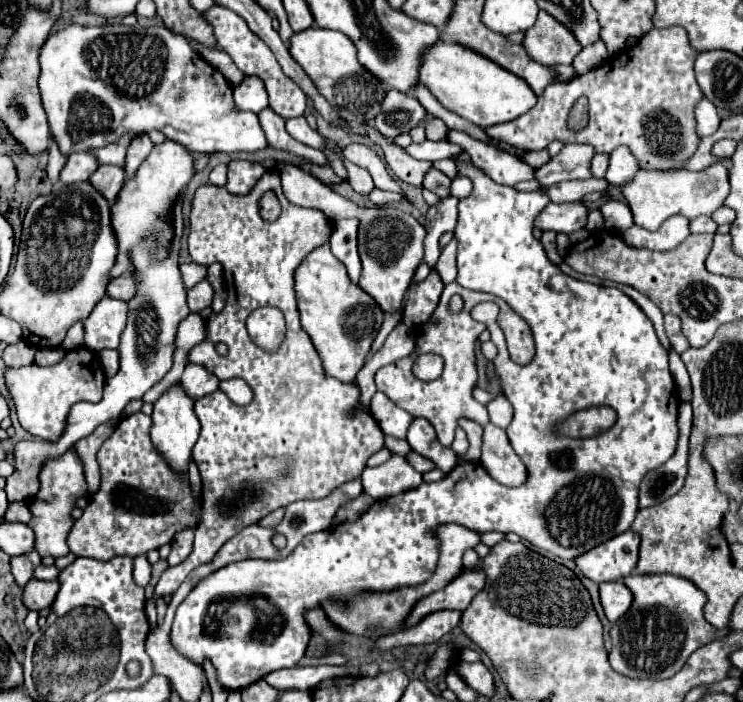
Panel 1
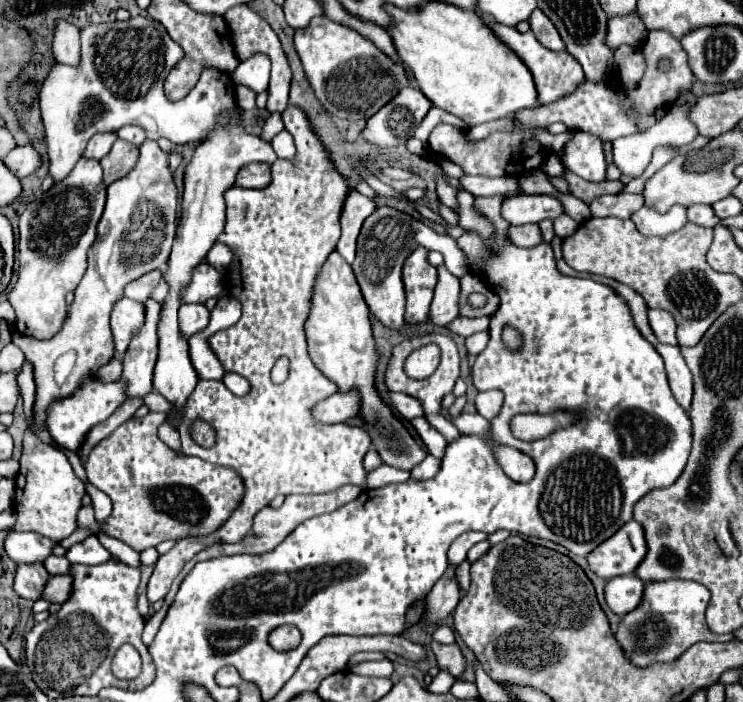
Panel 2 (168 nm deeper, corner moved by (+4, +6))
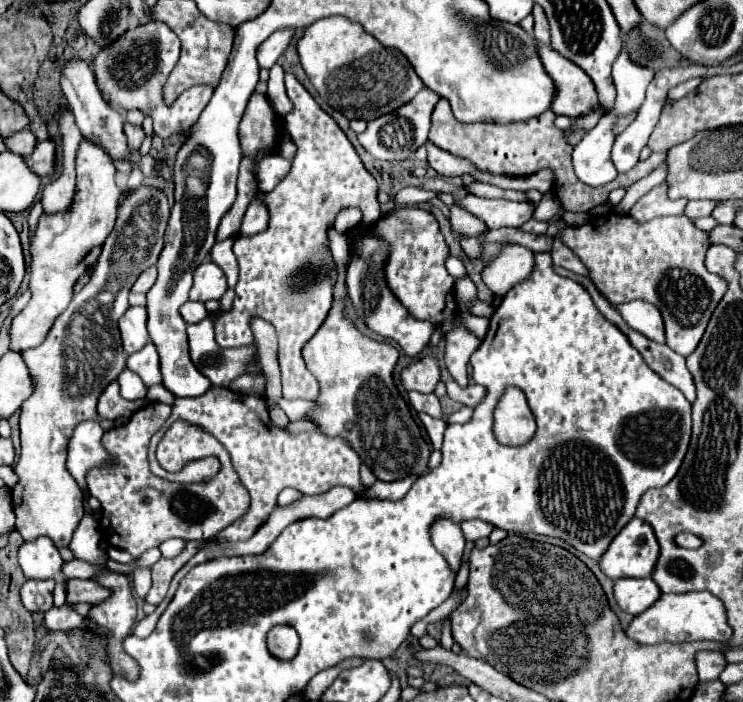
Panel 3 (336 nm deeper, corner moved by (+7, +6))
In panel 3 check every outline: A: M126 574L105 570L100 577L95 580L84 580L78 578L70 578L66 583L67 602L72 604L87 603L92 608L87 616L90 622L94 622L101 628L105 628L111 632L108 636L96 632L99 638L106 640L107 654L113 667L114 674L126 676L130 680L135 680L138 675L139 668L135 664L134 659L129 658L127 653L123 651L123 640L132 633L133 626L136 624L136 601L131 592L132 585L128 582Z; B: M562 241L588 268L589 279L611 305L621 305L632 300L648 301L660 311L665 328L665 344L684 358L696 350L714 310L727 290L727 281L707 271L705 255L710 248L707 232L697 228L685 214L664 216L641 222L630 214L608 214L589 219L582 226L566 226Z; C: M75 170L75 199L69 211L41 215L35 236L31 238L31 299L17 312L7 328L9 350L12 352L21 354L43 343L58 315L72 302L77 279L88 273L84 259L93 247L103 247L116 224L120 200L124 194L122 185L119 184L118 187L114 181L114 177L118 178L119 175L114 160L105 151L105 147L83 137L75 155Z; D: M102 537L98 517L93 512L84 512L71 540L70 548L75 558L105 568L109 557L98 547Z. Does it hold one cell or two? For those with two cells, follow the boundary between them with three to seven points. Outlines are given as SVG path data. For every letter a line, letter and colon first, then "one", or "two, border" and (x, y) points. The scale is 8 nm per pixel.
A: two, border (94, 581), (107, 586), (112, 593), (104, 600), (92, 606)
B: one
C: one
D: one

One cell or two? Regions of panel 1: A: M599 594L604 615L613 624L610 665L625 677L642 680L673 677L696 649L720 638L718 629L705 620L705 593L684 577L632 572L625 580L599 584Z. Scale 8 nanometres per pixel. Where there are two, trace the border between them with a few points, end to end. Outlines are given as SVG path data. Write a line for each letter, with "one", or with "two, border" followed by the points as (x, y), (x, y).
A: two, border (621, 582), (632, 594), (632, 600), (631, 605), (614, 624)

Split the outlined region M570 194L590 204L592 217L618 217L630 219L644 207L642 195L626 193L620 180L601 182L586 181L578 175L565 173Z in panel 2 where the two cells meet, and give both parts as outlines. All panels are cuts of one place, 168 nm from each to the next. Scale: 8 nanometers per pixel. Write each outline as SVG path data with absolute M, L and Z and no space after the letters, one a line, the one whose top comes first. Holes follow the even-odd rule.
M565 173L564 178L567 180L570 194L588 204L592 203L600 195L620 193L620 191L624 190L624 183L621 183L620 180L586 181L578 175L570 173Z
M624 190L620 193L600 195L590 203L591 216L598 218L630 219L641 207L644 207L642 195L626 193Z

